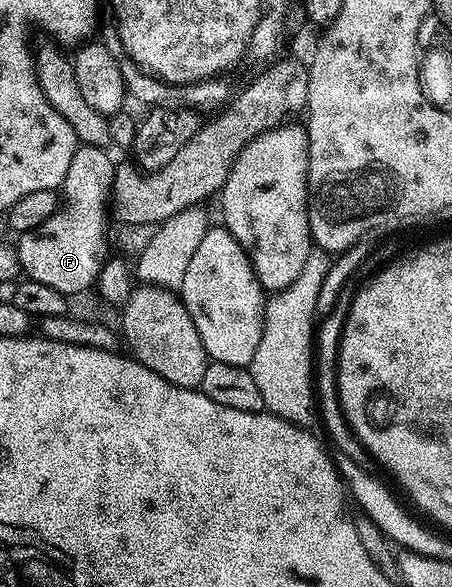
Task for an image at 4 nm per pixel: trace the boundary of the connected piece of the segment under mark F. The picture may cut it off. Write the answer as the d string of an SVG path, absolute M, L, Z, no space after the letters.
M78 146L67 169L63 184L63 206L43 225L20 232L16 240L17 256L22 272L39 285L51 285L65 296L78 295L96 284L101 264L106 258L105 217L103 207L113 189L115 162L103 147Z

